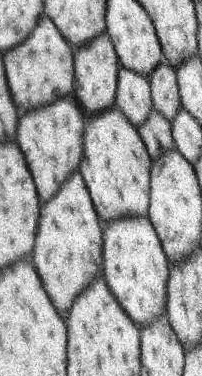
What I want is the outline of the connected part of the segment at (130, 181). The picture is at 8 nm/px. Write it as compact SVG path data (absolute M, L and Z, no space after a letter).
M118 107L87 116L80 172L103 225L122 217L148 217L152 159L127 120Z

